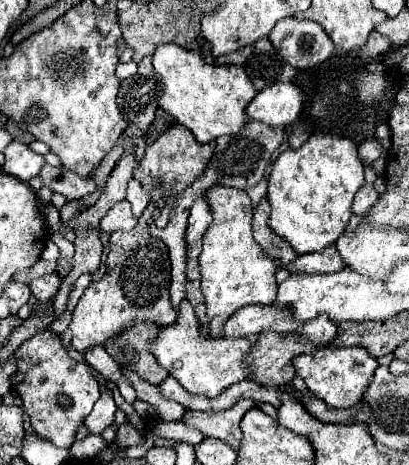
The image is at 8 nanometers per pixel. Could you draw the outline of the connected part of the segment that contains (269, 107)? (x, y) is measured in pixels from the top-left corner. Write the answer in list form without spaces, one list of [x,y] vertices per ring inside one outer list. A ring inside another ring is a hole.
[[[274,83],[260,91],[252,105],[248,105],[248,117],[266,125],[290,125],[304,109],[302,91],[294,83]]]

